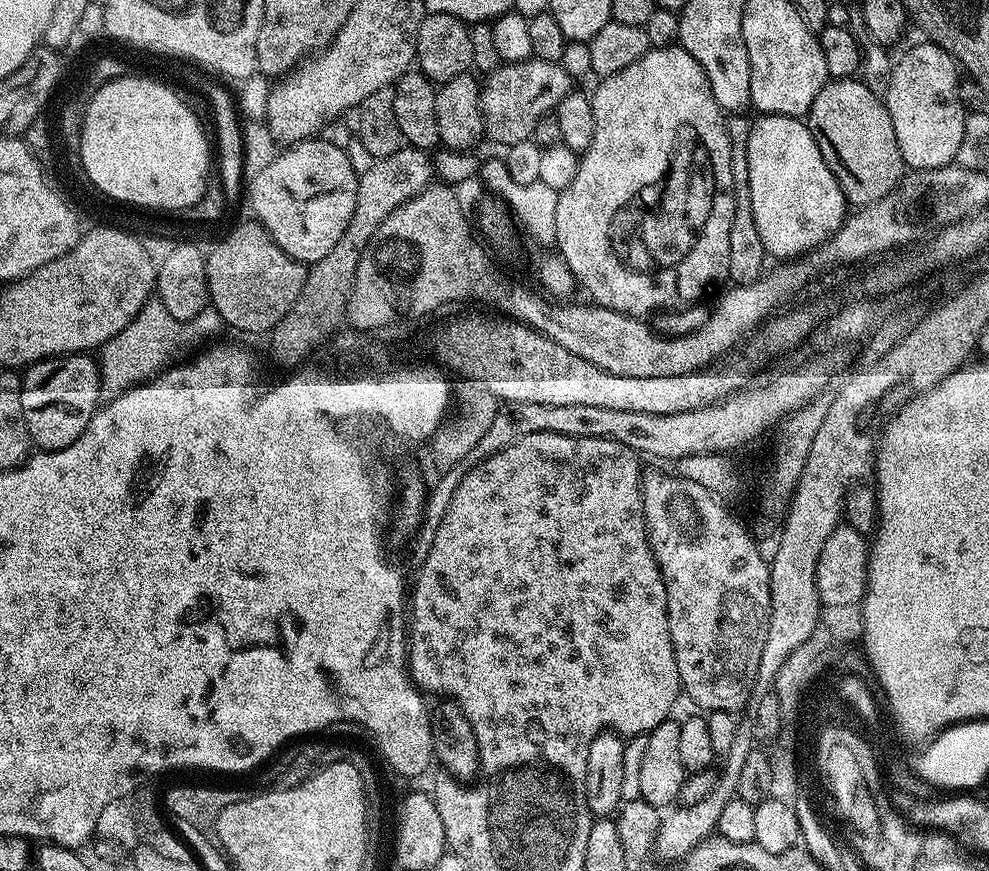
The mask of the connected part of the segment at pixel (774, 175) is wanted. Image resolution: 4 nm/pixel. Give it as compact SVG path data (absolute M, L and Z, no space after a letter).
M767 114L755 118L748 130L754 226L769 257L788 262L825 244L844 225L846 201L803 119Z

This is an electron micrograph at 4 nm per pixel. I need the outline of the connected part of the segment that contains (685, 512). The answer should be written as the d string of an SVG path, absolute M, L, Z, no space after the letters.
M645 471L642 476L642 483L640 485L640 493L642 494L642 502L644 503L644 521L646 522L646 530L648 531L648 541L650 542L650 550L654 554L654 558L658 562L660 567L660 573L662 574L662 582L666 586L666 610L668 611L668 629L670 630L670 638L672 639L672 649L676 655L676 661L678 662L678 674L680 675L680 687L685 697L689 696L698 707L704 708L700 710L707 710L708 712L731 712L733 714L739 713L739 708L743 706L747 700L750 700L752 696L752 683L756 677L756 671L758 670L758 657L762 655L762 645L766 643L766 630L770 626L770 574L768 573L769 561L766 556L756 549L756 544L752 541L751 536L747 530L719 504L717 497L714 493L708 489L703 488L694 479L684 476L671 476L668 472L648 472Z

